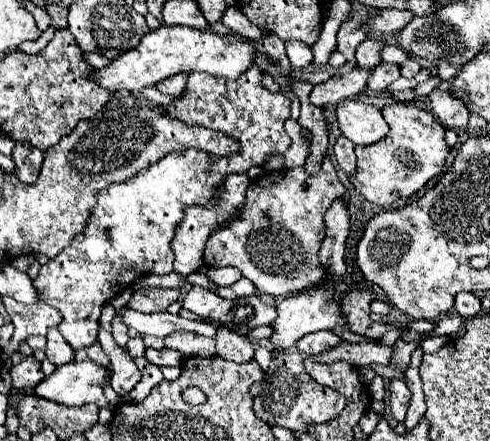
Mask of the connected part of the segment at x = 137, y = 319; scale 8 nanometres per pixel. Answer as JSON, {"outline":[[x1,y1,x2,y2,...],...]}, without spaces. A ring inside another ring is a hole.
{"outline":[[123,307,119,311,119,317,123,319,123,323,129,329,139,331,139,335,153,335,153,337,165,337,173,331,193,331,205,337,215,337,217,329,209,323,199,323,199,321,189,321,183,319,181,315,169,315,169,313,151,313,151,315,143,315,139,311,131,311,129,307]]}

